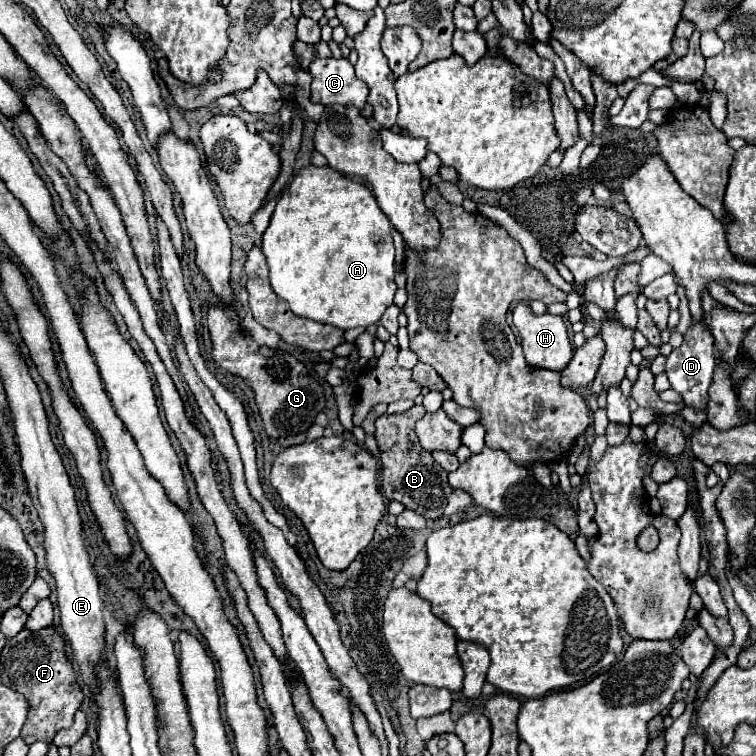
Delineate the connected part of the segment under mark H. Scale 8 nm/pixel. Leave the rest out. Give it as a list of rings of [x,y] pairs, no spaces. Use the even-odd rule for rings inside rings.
[[[518,303],[514,313],[512,313],[512,321],[514,321],[514,327],[518,329],[518,333],[522,337],[526,363],[530,363],[532,367],[550,369],[550,371],[558,371],[558,373],[564,371],[564,367],[572,359],[572,343],[568,339],[568,331],[566,331],[566,325],[564,325],[562,317],[550,315],[550,313],[544,313],[540,317],[536,317],[526,307],[526,303]]]

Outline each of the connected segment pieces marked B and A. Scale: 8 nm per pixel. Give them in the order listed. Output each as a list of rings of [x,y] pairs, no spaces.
[[[414,405],[412,409],[396,415],[382,415],[376,421],[376,441],[380,445],[380,491],[390,501],[400,501],[406,509],[422,515],[428,521],[436,521],[444,515],[444,507],[452,489],[448,485],[448,473],[424,451],[416,439],[414,425],[424,417],[424,407]]]
[[[304,167],[290,183],[288,191],[276,203],[270,225],[262,235],[262,253],[270,267],[270,285],[274,293],[288,301],[290,309],[306,319],[328,323],[338,329],[368,327],[380,321],[382,313],[392,305],[396,293],[394,283],[394,245],[392,225],[380,211],[372,191],[330,167]]]

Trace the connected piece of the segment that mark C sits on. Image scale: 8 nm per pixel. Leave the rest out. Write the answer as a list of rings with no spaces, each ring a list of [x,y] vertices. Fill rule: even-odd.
[[[316,59],[308,67],[312,75],[310,101],[322,105],[352,105],[362,109],[368,87],[362,83],[348,59]]]

